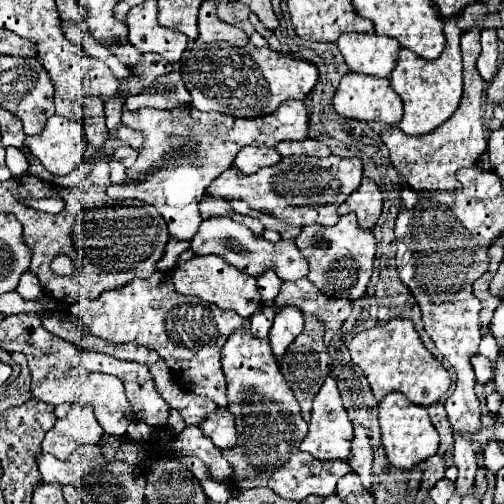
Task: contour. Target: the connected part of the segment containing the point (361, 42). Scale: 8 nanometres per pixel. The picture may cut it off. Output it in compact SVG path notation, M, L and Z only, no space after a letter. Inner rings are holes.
M343 34L337 46L351 72L389 78L401 50L399 42L377 34Z

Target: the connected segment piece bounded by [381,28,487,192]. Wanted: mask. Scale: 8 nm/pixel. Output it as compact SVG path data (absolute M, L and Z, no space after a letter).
M477 28L463 32L461 36L465 88L463 88L463 98L457 112L445 124L441 124L431 134L425 134L419 138L405 134L399 126L387 126L381 132L381 140L389 148L391 164L395 166L395 170L411 190L433 192L433 190L461 188L459 180L455 178L457 170L473 168L487 148L487 142L483 136L483 124L481 124L481 102L483 102L483 90L487 84L477 74L477 68L475 68L475 62L479 58L479 38L481 38L481 32Z

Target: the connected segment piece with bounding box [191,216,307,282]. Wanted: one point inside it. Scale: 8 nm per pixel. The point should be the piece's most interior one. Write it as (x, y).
(235, 243)

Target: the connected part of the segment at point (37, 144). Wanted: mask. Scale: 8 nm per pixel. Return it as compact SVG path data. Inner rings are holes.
M53 116L43 134L27 136L27 146L53 176L71 174L85 154L87 138L81 122Z

